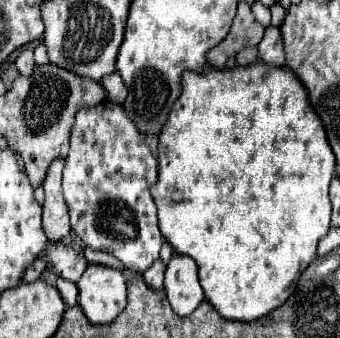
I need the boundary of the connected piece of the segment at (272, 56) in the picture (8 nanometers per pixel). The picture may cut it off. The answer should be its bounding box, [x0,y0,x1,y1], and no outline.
[258,26,284,66]

